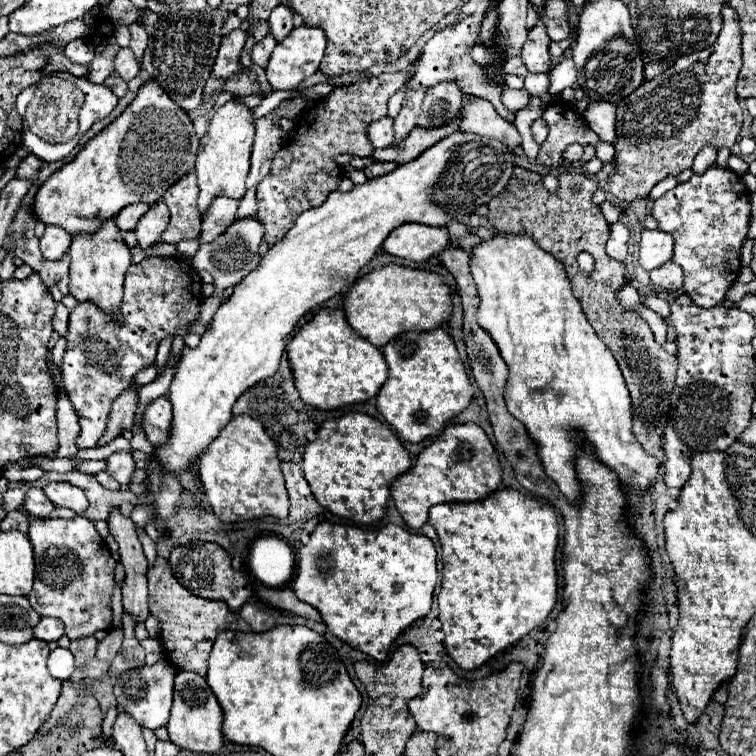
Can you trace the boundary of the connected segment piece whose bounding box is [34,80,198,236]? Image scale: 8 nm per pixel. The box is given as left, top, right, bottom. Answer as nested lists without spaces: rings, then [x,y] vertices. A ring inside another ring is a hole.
[[[148,80],[140,86],[136,98],[112,124],[108,124],[102,132],[88,140],[88,144],[80,148],[78,156],[72,162],[64,164],[40,186],[34,202],[34,214],[46,224],[56,224],[64,228],[72,236],[78,232],[94,232],[98,224],[102,224],[102,220],[114,218],[118,210],[122,210],[128,204],[154,204],[156,200],[160,200],[162,192],[166,192],[166,188],[174,184],[178,176],[184,176],[186,172],[194,170],[196,150],[198,136],[188,114],[166,96],[166,92],[160,88],[156,80]]]

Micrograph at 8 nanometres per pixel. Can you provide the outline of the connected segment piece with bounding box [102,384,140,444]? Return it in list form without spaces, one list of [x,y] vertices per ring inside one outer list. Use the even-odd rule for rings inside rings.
[[[130,384],[114,402],[110,412],[110,428],[106,428],[106,436],[102,438],[102,444],[108,444],[114,440],[124,428],[130,428],[134,424],[134,412],[138,406],[138,392],[140,386]]]

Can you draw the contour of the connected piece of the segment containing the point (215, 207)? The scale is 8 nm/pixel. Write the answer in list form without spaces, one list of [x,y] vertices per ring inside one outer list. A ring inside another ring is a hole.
[[[226,198],[214,200],[214,204],[202,216],[202,232],[198,236],[198,242],[206,244],[216,240],[220,234],[224,234],[234,222],[236,208],[238,208],[236,200],[226,200]]]

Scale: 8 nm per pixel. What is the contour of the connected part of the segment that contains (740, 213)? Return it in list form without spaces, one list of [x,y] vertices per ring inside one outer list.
[[[710,166],[704,174],[694,174],[688,182],[678,184],[658,198],[652,206],[652,216],[658,220],[658,228],[668,232],[674,238],[674,256],[672,260],[684,270],[684,292],[702,308],[716,306],[724,300],[724,292],[736,280],[740,268],[740,248],[746,240],[748,222],[750,222],[750,202],[748,190],[742,184],[740,176],[720,166]]]

